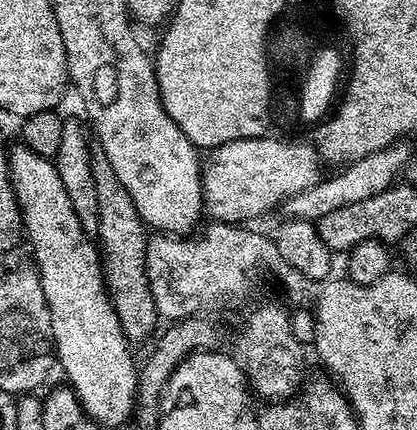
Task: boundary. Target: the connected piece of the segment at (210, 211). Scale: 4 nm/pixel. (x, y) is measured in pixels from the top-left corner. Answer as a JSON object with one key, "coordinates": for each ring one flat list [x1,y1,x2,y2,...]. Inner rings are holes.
{"coordinates":[[263,134,248,140,220,144,206,157,201,168,203,177,203,206,206,215,220,224,242,225,270,208,284,203,288,196,309,190,321,179,321,161,314,143,290,144]]}

